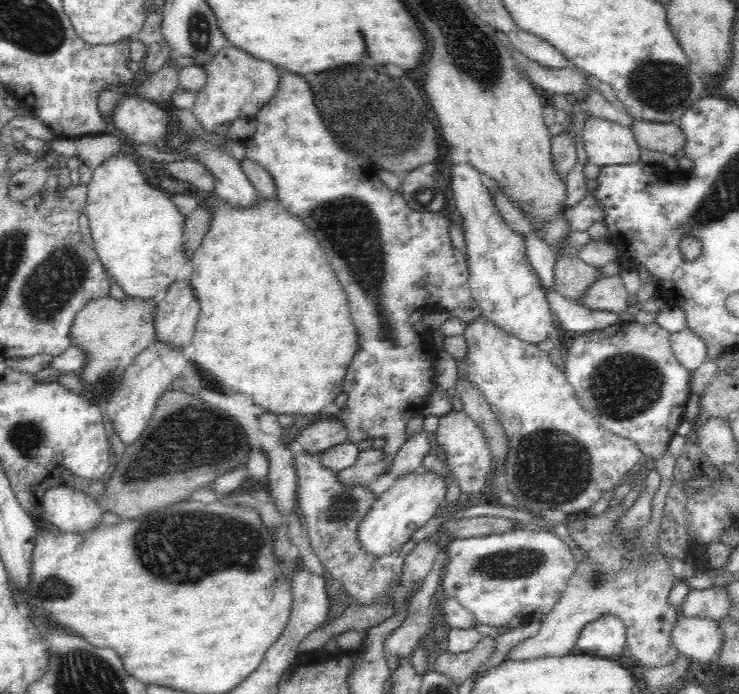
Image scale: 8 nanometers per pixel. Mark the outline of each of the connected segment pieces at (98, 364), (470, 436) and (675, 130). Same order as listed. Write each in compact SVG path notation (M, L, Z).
M106 295L89 302L76 316L70 326L70 347L80 347L88 360L82 364L82 368L78 368L77 374L84 381L84 392L82 397L96 405L103 405L112 398L113 392L119 387L123 381L121 378L126 369L134 362L134 359L144 349L148 343L154 338L154 312L158 300L140 301L128 297L126 301L118 300Z
M452 409L438 417L439 422L434 434L436 446L444 455L444 466L458 482L462 494L481 493L489 486L488 479L493 467L491 450L484 431L463 410Z
M633 120L630 130L640 149L667 153L675 153L686 144L686 137L677 123Z

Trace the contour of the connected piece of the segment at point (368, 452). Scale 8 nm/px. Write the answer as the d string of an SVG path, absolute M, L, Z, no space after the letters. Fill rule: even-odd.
M368 448L358 453L352 466L335 472L343 486L368 486L375 478L386 472L392 459L382 459L382 451Z

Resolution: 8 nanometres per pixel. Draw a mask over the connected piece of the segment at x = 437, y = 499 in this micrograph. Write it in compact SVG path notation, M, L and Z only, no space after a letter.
M417 471L399 476L388 490L380 494L370 513L360 522L357 533L360 549L375 558L386 558L404 548L413 534L437 514L445 495L446 482L432 472Z

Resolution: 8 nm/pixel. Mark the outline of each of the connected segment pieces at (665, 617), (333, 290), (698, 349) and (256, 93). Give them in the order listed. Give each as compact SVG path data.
M612 502L604 513L591 514L586 520L578 520L568 528L570 538L590 560L577 566L576 572L567 582L562 598L541 622L536 636L526 638L510 648L508 659L515 661L566 656L570 648L577 644L584 626L602 614L610 614L620 618L625 625L627 645L638 664L651 669L671 665L678 660L676 647L669 639L672 628L679 622L679 610L668 605L667 597L676 578L661 552L648 564L636 562L634 533L626 540L624 534L614 534L616 520L623 514L623 506L620 504Z
M216 197L213 200L203 201L203 205L212 211L212 220L210 220L210 229L204 235L201 245L191 256L192 273L189 276L188 283L198 299L200 307L199 317L193 334L191 344L194 346L193 364L198 368L199 374L202 374L212 384L218 388L222 386L231 388L248 394L255 405L264 407L265 412L272 414L294 414L297 417L316 416L326 406L343 392L343 382L346 370L350 366L350 360L356 350L358 350L358 333L355 324L352 324L351 314L348 312L349 306L346 302L346 294L340 288L338 278L334 278L334 271L330 264L326 262L327 254L318 244L316 235L302 222L297 216L292 216L283 208L276 197L263 198L260 202L248 208L234 206L226 202L223 198Z
M690 329L672 333L668 339L672 353L686 370L693 372L706 362L706 345Z
M224 48L220 54L203 66L208 82L206 86L197 93L197 99L191 108L194 116L205 132L212 134L216 128L225 122L232 122L236 118L249 118L256 114L268 98L272 98L278 87L280 74L272 62L262 62L256 60L244 50L238 48Z

